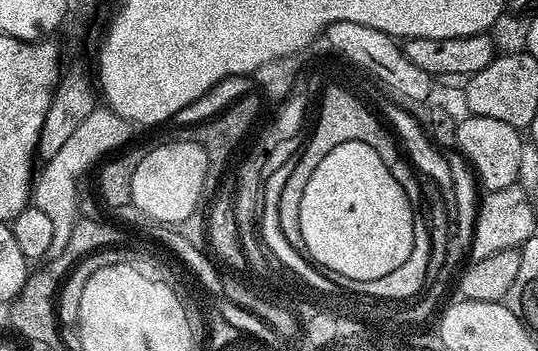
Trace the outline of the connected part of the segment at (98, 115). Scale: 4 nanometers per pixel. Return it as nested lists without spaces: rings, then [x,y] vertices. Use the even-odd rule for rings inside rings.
[[[97,106],[81,126],[61,146],[53,158],[44,161],[43,170],[38,171],[32,187],[32,203],[39,210],[44,211],[53,225],[52,243],[45,250],[43,260],[52,261],[62,255],[73,234],[73,226],[78,217],[79,198],[77,196],[77,180],[89,169],[92,170],[109,153],[116,151],[131,136],[132,125],[116,112],[106,106]],[[96,163],[96,164],[95,164]],[[95,164],[95,165],[94,165]]]

